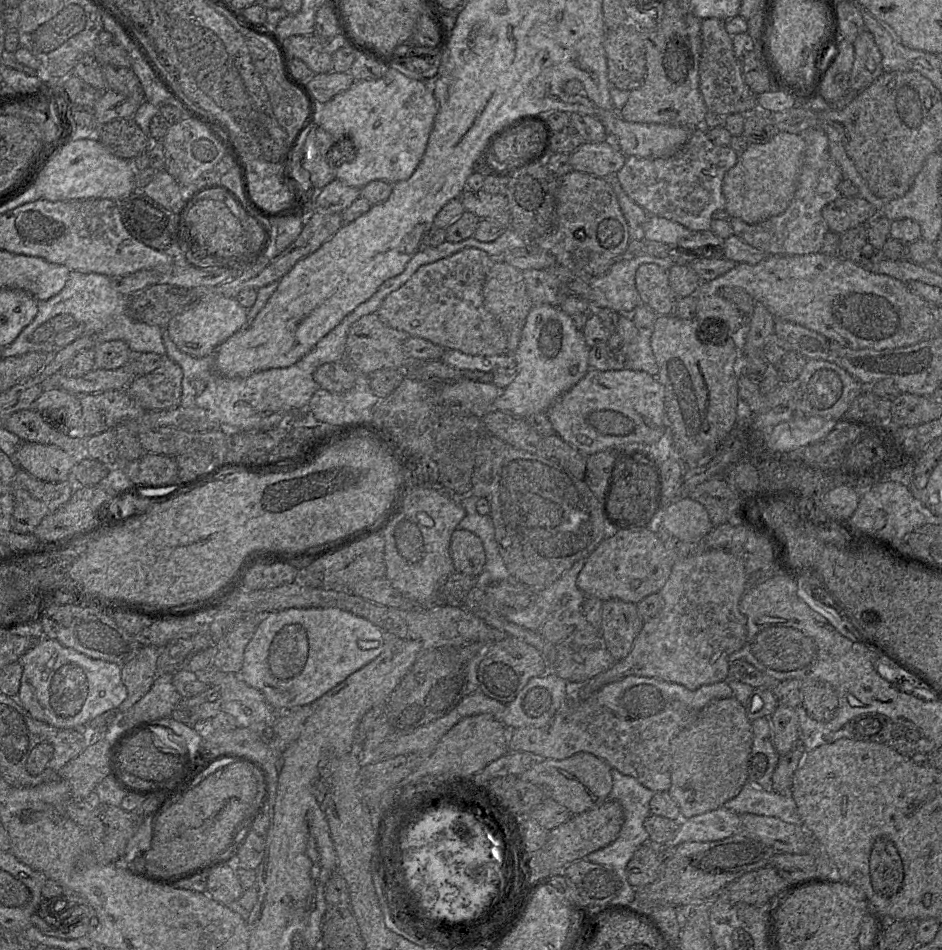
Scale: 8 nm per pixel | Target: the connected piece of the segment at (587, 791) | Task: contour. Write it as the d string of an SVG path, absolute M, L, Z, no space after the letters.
M579 752L563 760L540 759L519 777L540 787L547 798L564 806L574 816L592 810L609 800L613 787L611 769L610 765L595 755Z

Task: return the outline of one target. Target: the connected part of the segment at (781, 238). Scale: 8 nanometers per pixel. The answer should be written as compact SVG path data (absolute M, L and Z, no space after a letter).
M819 127L801 133L806 143L805 157L797 190L788 208L780 215L763 222L747 224L739 218L730 218L734 236L767 255L807 255L821 252L823 239L829 231L822 209L842 197L838 186L844 179L841 169L829 153L828 138Z

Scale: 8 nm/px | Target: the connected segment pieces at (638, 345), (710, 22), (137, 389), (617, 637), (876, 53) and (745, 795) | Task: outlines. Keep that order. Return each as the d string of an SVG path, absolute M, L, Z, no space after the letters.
M652 328L638 329L637 337L630 343L624 343L623 348L620 350L621 355L624 357L624 368L627 370L641 371L649 374L651 377L658 377L659 369L657 367L654 354L651 348Z
M706 18L701 25L702 55L699 65L699 89L708 111L726 117L731 114L747 115L757 107L757 95L744 81L741 59L735 55L732 36L725 28L725 21Z
M166 358L152 373L136 376L126 390L147 412L166 410L180 405L182 378L182 368Z
M619 599L602 602L600 635L602 645L616 661L631 651L634 640L643 627L636 604Z
M865 29L853 42L855 59L849 78L849 90L861 92L883 72L882 55L873 34Z
M749 780L740 793L723 807L740 815L750 813L779 818L785 822L799 822L798 809L791 794L766 790Z

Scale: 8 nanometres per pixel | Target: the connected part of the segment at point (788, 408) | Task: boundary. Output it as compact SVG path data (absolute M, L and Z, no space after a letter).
M808 360L798 378L792 382L779 384L772 392L762 394L758 384L754 383L744 372L738 374L738 393L744 408L748 408L752 416L756 413L786 413L788 421L800 417L821 417L826 420L839 421L843 418L852 402L862 393L858 380L842 368L823 360Z

